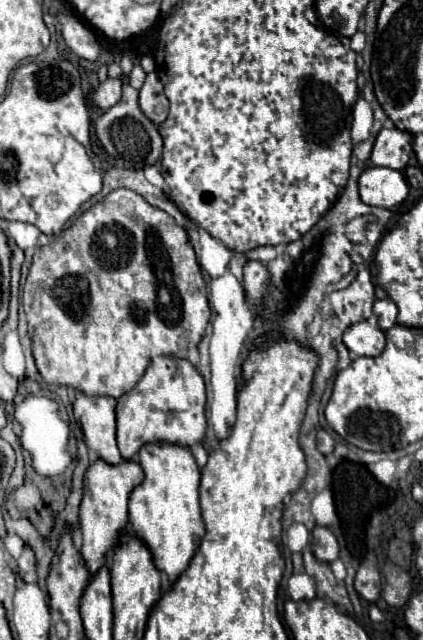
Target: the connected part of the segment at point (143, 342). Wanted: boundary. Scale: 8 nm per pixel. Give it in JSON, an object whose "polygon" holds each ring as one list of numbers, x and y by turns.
{"polygon":[[115,189,101,201,97,201,93,207,89,207,83,215,79,215,71,227,67,227,53,243,39,247,33,255,33,263,23,287,23,309,29,323,29,335,33,341,33,357,37,363,37,369,41,377,49,385,71,385,75,389,81,389,87,395,111,395,119,399,123,393,127,393,143,375,145,367,149,365,151,357,155,355,175,355,175,357,187,357,187,351,195,347,209,323,211,311,207,303,207,287,195,257,195,251,187,239,185,229,177,227,175,221,161,209,151,207,141,195,129,189]]}

